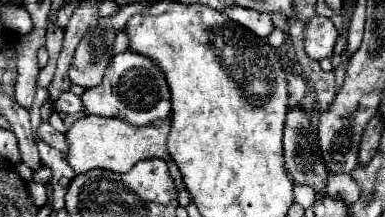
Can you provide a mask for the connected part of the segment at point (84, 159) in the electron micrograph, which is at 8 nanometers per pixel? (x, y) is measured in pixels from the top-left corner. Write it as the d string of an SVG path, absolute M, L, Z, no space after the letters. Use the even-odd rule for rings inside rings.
M84 115L84 117L76 119L72 123L72 127L64 133L66 143L68 143L64 157L66 157L68 165L76 171L76 175L86 173L90 169L110 169L114 173L126 173L142 159L160 157L170 165L170 173L176 175L176 181L182 183L180 171L178 171L176 163L170 159L170 153L166 149L168 133L170 133L170 119L158 121L158 123L152 123L146 127L134 127L120 119Z

